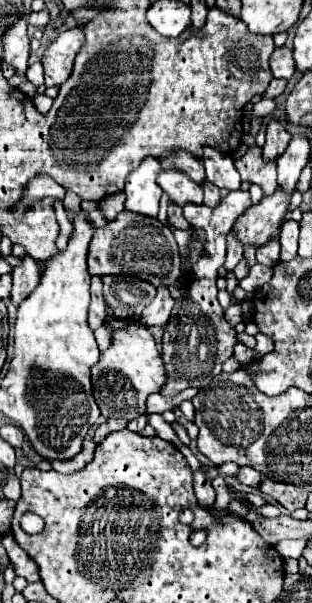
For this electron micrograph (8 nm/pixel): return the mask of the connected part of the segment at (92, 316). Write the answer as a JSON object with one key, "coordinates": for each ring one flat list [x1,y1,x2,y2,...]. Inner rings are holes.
{"coordinates":[[92,277,92,303,88,309,88,325,92,329,98,329,100,325,104,325,106,319,106,305,104,305,104,297,102,297,102,281,98,277]]}

